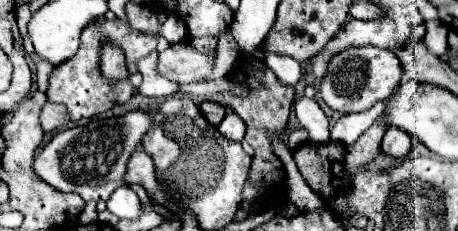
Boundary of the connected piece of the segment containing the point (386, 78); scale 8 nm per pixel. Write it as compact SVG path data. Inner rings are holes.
M375 45L347 47L335 57L331 57L319 93L331 109L341 113L359 113L373 107L377 101L391 97L395 87L399 87L401 83L401 75L401 61L393 51L379 49Z

